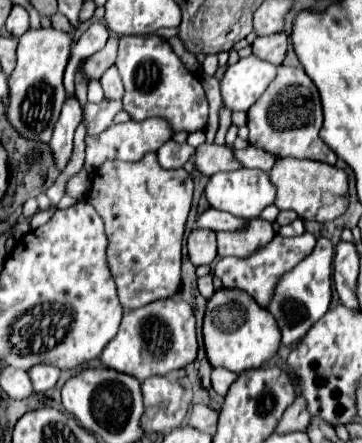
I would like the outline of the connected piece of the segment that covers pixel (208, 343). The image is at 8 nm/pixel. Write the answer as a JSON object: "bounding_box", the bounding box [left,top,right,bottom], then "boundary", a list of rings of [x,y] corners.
{"bounding_box":[203,288,281,374],"boundary":[[[219,288],[207,300],[203,316],[203,344],[211,366],[221,366],[235,374],[241,374],[245,370],[263,366],[275,356],[281,344],[281,332],[273,314],[257,306],[257,302],[249,298],[249,294],[245,294],[243,290]]]}

